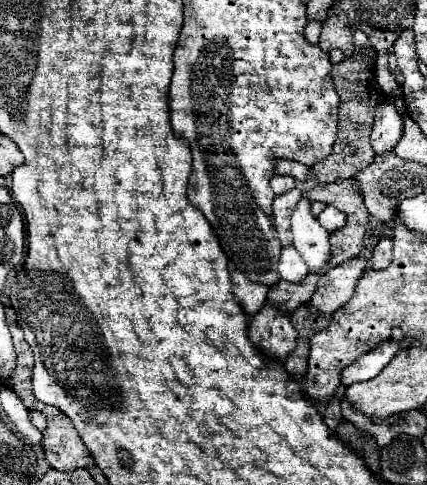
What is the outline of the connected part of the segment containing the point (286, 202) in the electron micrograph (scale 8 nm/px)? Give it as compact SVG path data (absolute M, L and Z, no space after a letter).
M298 188L276 196L274 198L274 228L278 232L278 238L282 246L292 246L292 232L290 232L290 212L294 212L298 200L302 198L302 192Z

